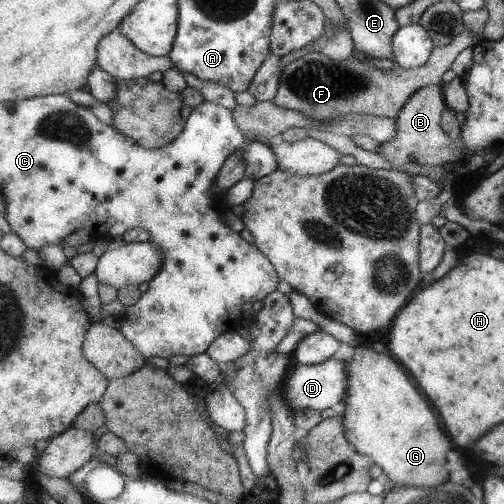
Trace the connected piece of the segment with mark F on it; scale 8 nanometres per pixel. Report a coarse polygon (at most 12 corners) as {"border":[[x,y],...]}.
{"border":[[465,28],[423,66],[382,70],[311,51],[284,67],[274,101],[313,120],[395,120],[469,46]]}

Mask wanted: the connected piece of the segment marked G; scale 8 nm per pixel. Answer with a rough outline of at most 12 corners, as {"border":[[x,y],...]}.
{"border":[[390,352],[347,360],[349,442],[395,486],[449,482],[453,444]]}

